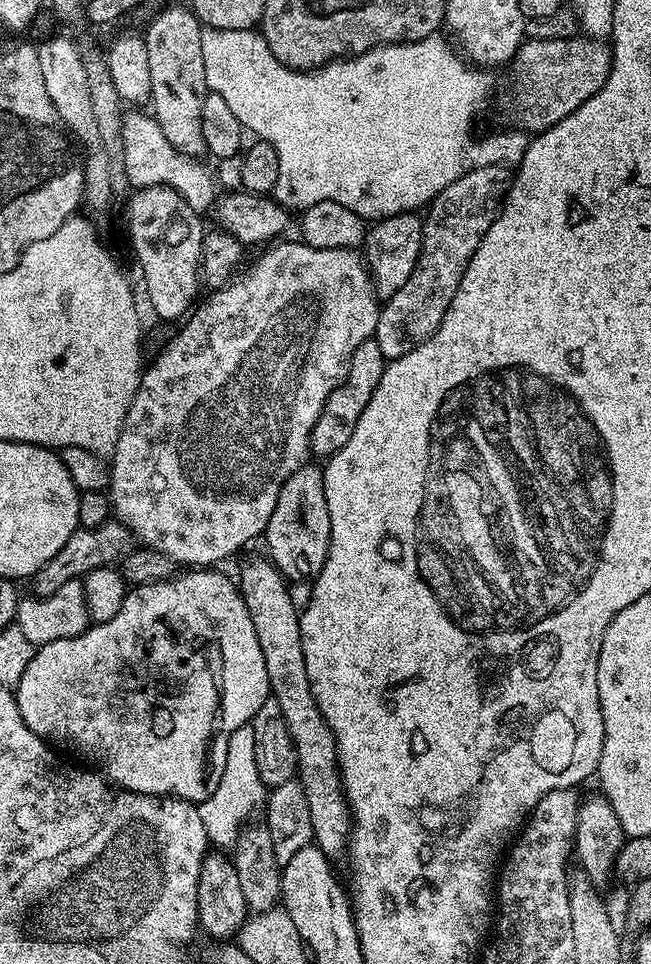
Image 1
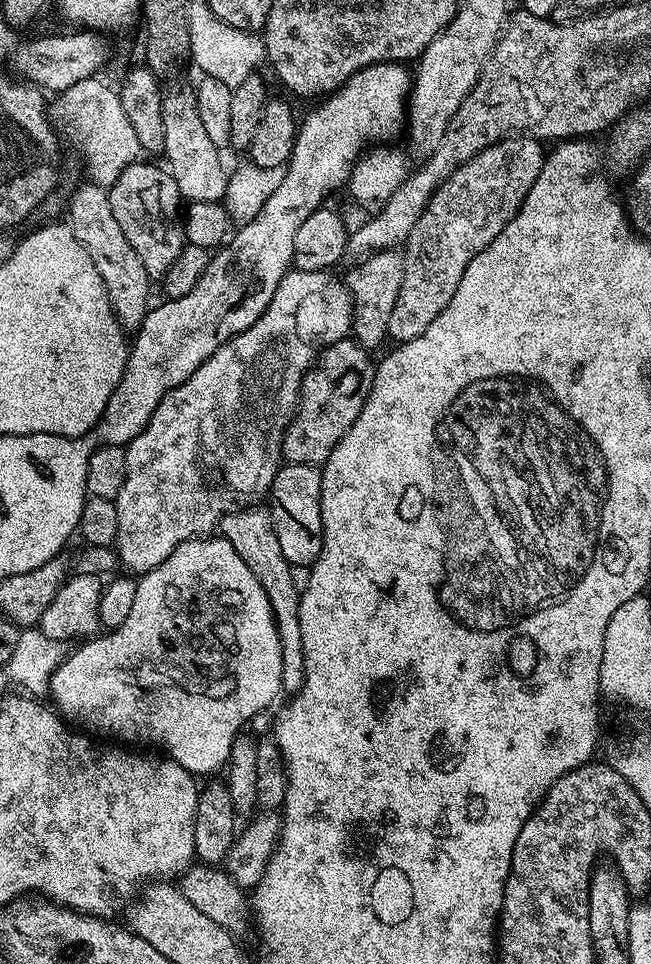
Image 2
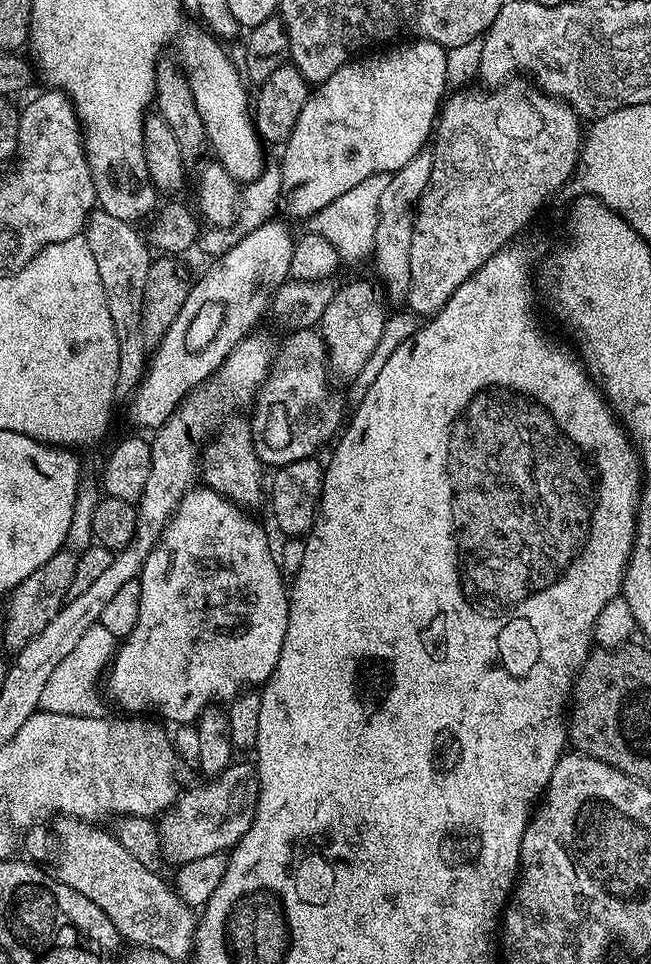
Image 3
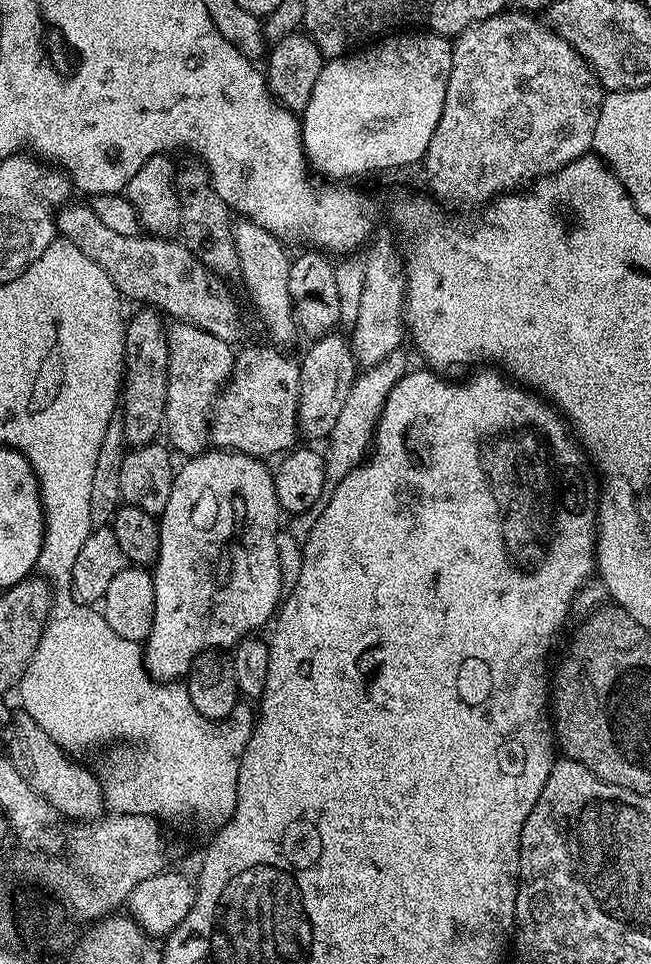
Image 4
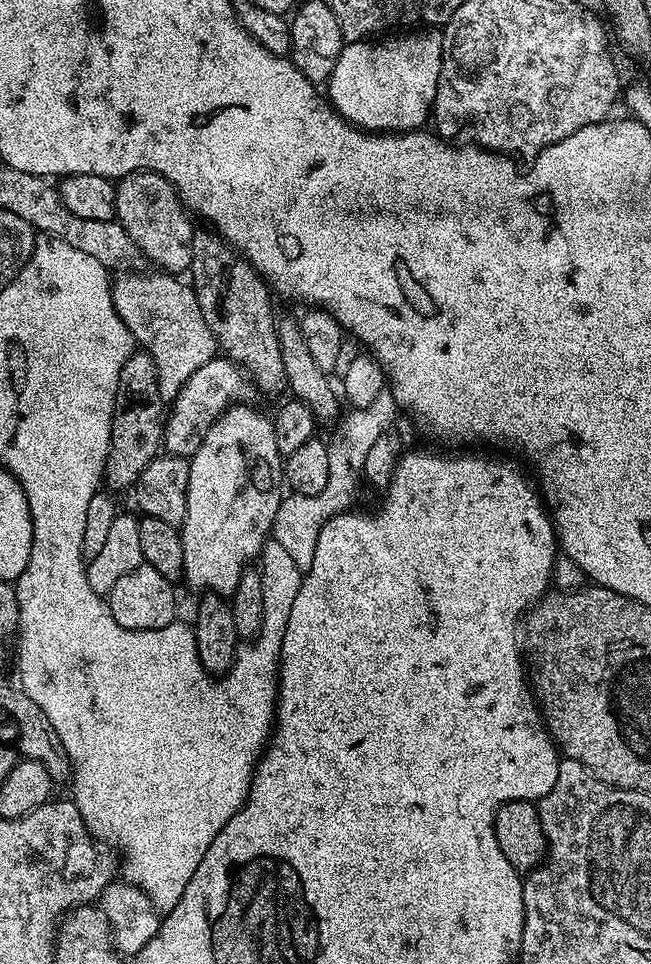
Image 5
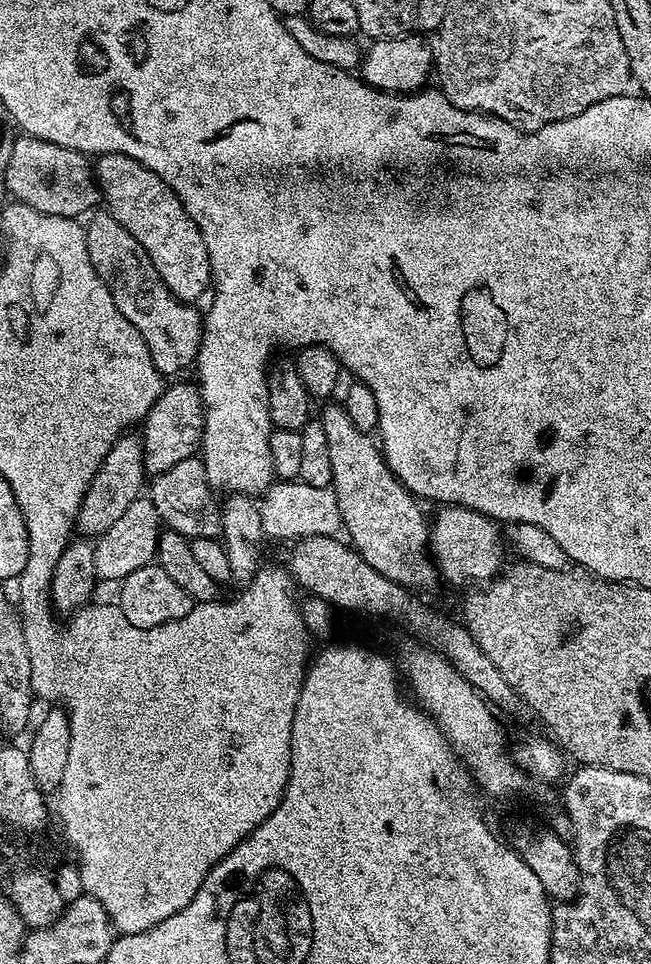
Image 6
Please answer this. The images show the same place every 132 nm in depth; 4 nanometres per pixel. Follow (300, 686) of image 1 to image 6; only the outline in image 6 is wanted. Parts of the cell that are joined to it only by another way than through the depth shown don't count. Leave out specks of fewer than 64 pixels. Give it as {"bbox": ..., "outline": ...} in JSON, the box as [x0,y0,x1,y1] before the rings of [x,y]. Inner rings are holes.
{"bbox":[83,211,204,378],"outline":[[[93,211],[87,217],[83,229],[86,234],[86,250],[90,250],[90,262],[94,262],[98,278],[102,278],[110,290],[110,298],[114,306],[118,306],[122,318],[126,318],[126,322],[130,322],[138,334],[142,334],[150,350],[150,358],[154,358],[154,366],[160,375],[176,378],[183,368],[191,369],[195,365],[204,333],[201,309],[170,294],[154,262],[150,262],[150,254],[146,254],[142,242],[138,242],[138,238],[134,238],[126,226],[118,226],[108,211]]]}

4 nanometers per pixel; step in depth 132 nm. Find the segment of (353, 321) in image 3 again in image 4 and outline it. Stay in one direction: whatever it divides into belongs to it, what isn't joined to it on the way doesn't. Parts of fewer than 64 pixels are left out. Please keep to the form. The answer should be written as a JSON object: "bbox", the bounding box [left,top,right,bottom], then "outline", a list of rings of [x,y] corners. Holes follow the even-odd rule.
{"bbox":[296,334,358,441],"outline":[[[329,334],[313,339],[312,344],[305,354],[304,360],[299,361],[300,366],[300,393],[298,394],[298,414],[296,415],[296,427],[299,435],[304,436],[305,441],[327,441],[338,414],[341,413],[345,399],[351,390],[352,384],[358,375],[358,365],[349,337]]]}

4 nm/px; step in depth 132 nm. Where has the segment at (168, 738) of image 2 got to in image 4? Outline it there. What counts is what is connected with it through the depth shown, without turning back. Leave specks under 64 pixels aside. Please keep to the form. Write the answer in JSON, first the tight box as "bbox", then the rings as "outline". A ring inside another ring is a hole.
{"bbox":[143,450,285,682],"outline":[[[205,450],[199,456],[194,456],[183,461],[178,471],[172,478],[172,490],[170,502],[166,502],[166,510],[158,518],[160,525],[160,545],[158,546],[158,558],[151,569],[154,582],[154,626],[150,630],[148,639],[143,641],[144,666],[148,669],[148,675],[161,682],[176,682],[188,675],[191,664],[203,652],[213,650],[232,650],[241,640],[251,637],[264,623],[275,617],[281,603],[282,591],[285,587],[284,575],[280,573],[280,551],[276,541],[281,531],[280,516],[282,509],[272,481],[272,472],[267,468],[265,461],[258,456],[251,456],[242,452],[231,450]]]}

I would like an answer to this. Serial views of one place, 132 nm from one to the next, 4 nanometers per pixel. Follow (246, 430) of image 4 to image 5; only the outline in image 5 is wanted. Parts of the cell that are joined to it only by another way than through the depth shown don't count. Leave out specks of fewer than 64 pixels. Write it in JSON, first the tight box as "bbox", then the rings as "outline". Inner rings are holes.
{"bbox":[162,354,250,458],"outline":[[[223,354],[213,356],[206,366],[201,366],[190,374],[186,386],[176,392],[170,402],[164,421],[164,438],[162,448],[167,455],[190,458],[198,450],[198,446],[206,438],[210,426],[229,406],[243,401],[250,389],[245,373],[233,360]]]}

